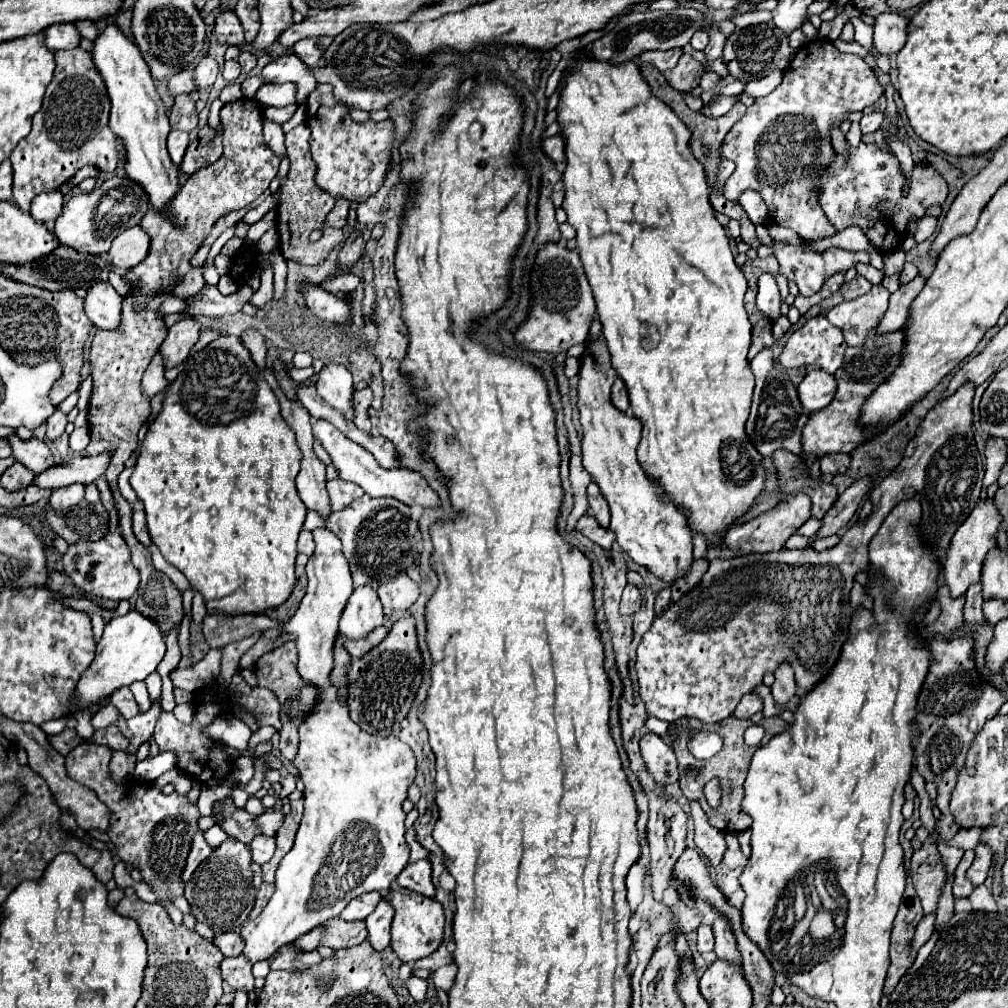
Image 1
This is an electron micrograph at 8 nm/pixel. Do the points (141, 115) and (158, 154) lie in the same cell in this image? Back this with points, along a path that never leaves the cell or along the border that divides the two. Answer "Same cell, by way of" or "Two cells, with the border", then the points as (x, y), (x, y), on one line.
Same cell, by way of (149, 147)

